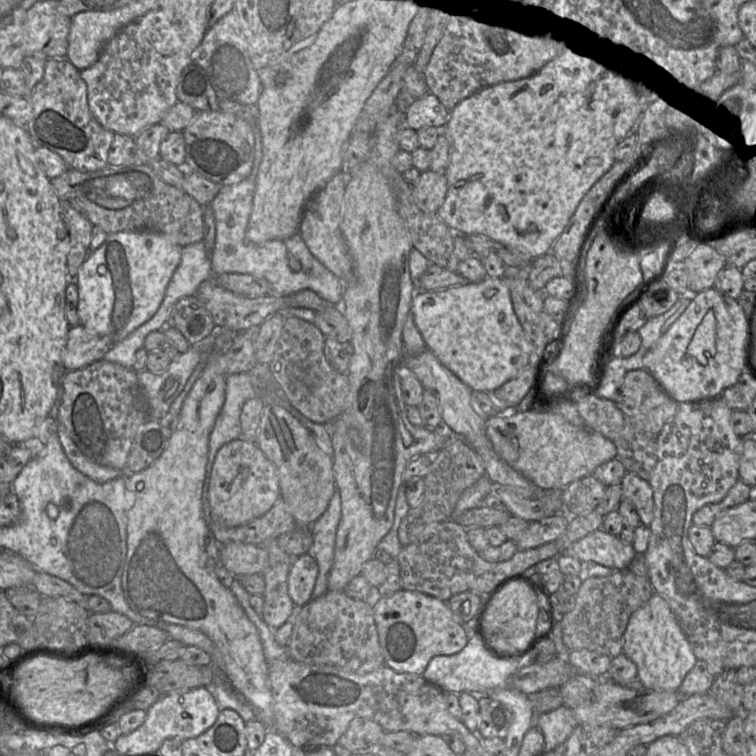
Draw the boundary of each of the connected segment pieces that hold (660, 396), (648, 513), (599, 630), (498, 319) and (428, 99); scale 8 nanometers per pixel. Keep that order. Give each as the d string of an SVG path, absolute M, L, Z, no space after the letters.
M646 369L631 370L626 373L623 384L615 392L615 405L646 433L658 435L663 426L678 410L678 404L659 385Z
M627 472L621 481L623 499L631 501L641 524L650 526L653 520L653 490L648 481L632 472Z
M621 569L606 577L583 578L574 608L561 620L563 643L568 651L589 650L615 658L623 653L623 636L631 614L654 594L648 577Z
M486 277L480 282L416 291L411 313L427 349L472 390L494 392L507 381L518 377L531 363L531 345L515 314L506 278Z
M428 92L421 98L412 101L403 116L405 126L417 131L425 126L444 128L449 120L450 111L440 100Z

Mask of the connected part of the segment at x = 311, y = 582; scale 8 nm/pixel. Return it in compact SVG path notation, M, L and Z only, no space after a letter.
M311 554L294 559L288 575L288 594L295 606L302 607L311 600L318 572L318 564Z

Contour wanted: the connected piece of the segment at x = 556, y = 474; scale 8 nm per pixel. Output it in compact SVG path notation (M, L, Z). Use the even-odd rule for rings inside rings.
M532 406L527 410L515 409L488 418L486 434L501 459L544 490L563 489L578 479L592 475L596 467L616 458L617 455L614 443L601 433L587 427L573 425L550 410L542 411Z

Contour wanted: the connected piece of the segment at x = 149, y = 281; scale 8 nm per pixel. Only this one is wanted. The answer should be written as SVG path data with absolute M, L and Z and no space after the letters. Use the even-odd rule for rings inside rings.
M120 231L109 234L98 249L89 253L76 277L81 325L91 332L111 337L114 344L122 341L157 312L167 285L180 263L181 251L181 246L155 231Z

